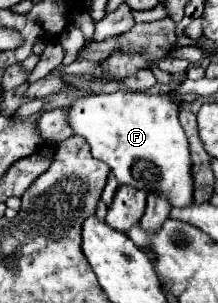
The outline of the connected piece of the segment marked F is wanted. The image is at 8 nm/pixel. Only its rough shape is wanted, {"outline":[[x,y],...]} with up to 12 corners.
{"outline":[[172,93],[80,97],[68,123],[118,185],[194,203]]}

